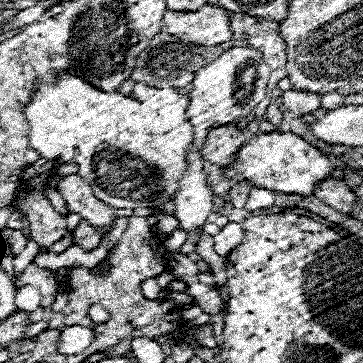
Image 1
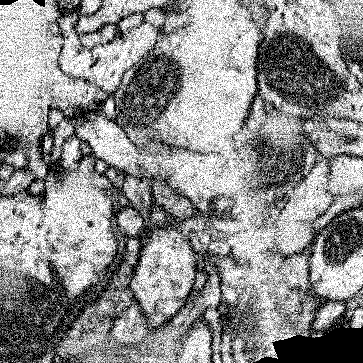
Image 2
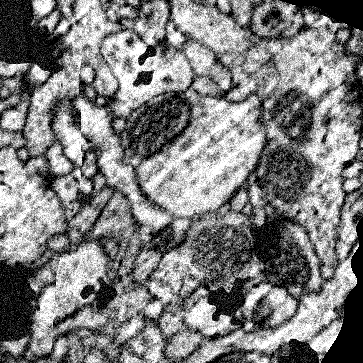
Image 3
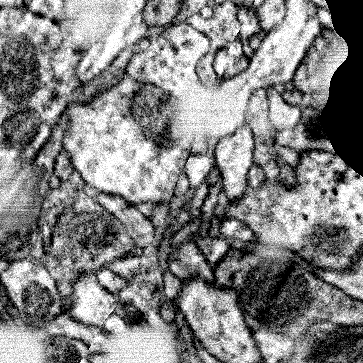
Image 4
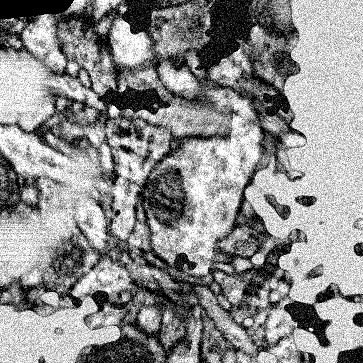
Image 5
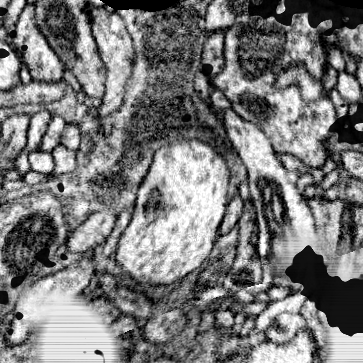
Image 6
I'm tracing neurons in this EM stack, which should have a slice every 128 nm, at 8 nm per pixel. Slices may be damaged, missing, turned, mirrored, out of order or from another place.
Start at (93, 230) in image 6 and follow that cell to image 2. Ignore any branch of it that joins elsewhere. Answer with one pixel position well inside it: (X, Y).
(107, 65)

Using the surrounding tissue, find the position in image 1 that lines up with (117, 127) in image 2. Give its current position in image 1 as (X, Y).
(173, 207)

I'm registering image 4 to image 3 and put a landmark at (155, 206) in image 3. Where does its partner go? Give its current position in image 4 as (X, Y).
(145, 193)

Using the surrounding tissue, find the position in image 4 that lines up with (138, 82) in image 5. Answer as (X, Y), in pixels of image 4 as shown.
(145, 16)

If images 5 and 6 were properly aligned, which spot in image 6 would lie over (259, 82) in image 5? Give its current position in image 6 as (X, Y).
(238, 128)

